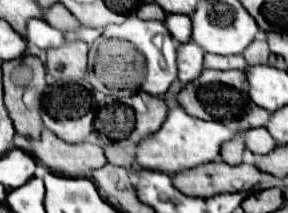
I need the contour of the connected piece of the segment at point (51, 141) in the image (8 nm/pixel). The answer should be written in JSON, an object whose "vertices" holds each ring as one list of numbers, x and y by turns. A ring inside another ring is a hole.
{"vertices":[[47,128,41,132,41,138,29,138,29,144,33,158,61,176,91,178,91,170,107,162,99,146,89,142,67,144]]}

